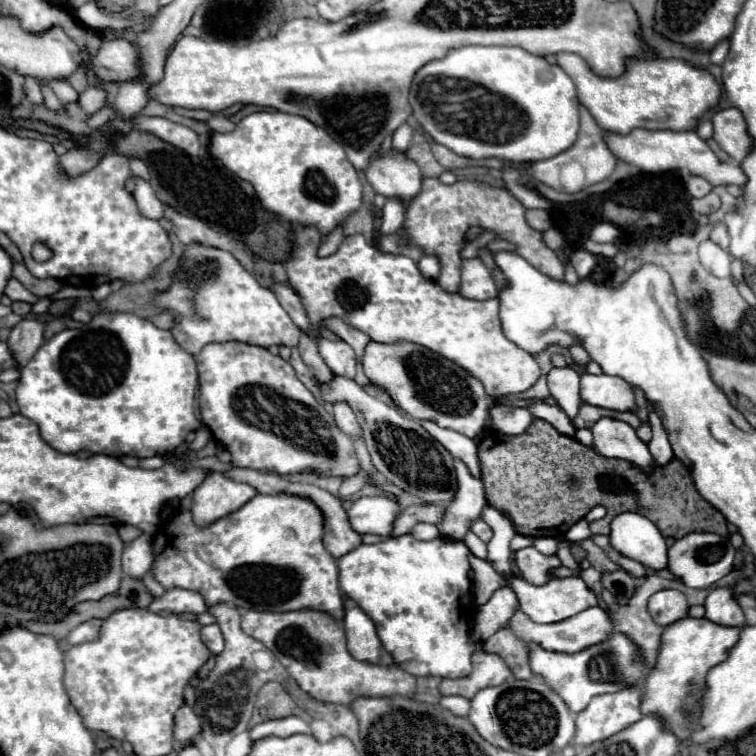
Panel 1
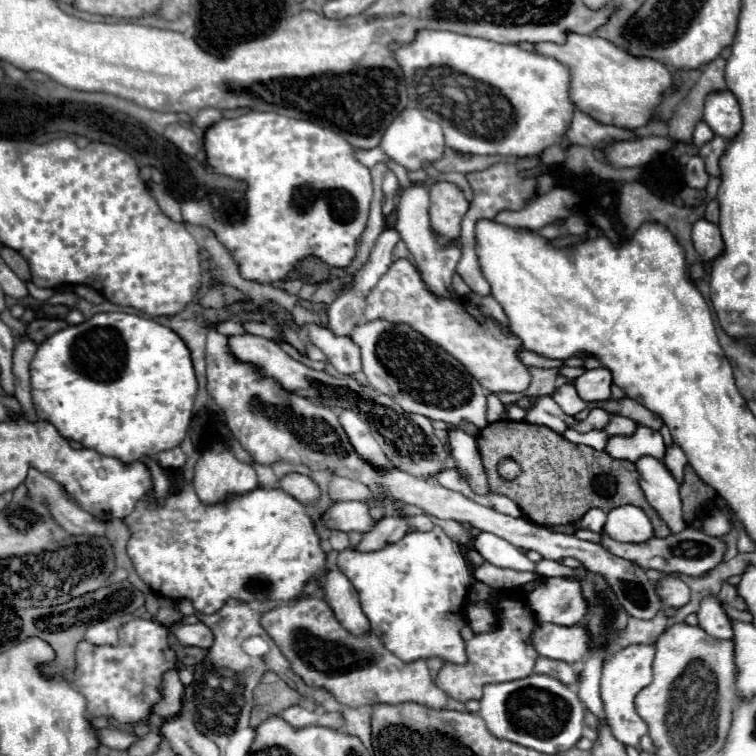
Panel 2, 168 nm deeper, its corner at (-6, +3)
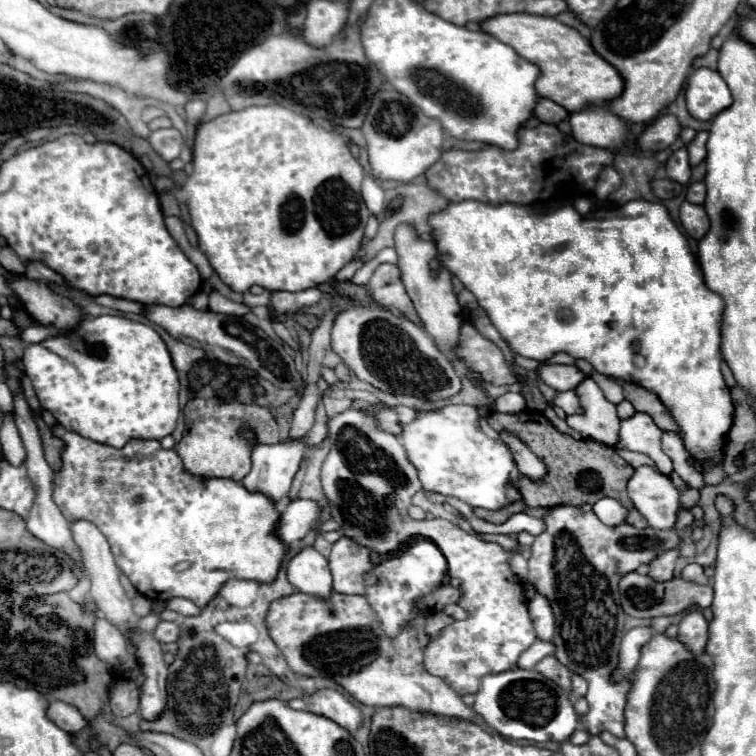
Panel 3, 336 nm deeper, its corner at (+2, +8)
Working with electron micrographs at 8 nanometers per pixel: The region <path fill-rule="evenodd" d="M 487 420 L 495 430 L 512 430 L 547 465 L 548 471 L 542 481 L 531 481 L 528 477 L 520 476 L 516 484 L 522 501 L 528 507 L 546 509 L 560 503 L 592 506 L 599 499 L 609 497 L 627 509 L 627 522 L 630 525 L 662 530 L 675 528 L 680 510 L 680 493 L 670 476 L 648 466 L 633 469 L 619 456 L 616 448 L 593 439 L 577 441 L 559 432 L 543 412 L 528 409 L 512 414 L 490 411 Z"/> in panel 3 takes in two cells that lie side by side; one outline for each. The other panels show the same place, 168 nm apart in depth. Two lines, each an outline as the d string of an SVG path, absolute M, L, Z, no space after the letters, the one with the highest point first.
M526 409L512 414L490 411L487 420L495 430L512 430L513 434L525 442L547 465L548 471L542 481L531 481L528 477L520 476L516 484L522 501L528 507L546 509L560 503L592 506L599 499L609 497L616 499L627 509L628 524L638 528L648 527L647 520L638 513L628 496L628 482L633 476L634 469L619 456L616 448L608 447L593 439L583 438L577 441L555 429L544 413L539 411Z
M648 466L634 469L628 482L628 496L638 513L655 529L674 529L680 510L679 490L670 476Z

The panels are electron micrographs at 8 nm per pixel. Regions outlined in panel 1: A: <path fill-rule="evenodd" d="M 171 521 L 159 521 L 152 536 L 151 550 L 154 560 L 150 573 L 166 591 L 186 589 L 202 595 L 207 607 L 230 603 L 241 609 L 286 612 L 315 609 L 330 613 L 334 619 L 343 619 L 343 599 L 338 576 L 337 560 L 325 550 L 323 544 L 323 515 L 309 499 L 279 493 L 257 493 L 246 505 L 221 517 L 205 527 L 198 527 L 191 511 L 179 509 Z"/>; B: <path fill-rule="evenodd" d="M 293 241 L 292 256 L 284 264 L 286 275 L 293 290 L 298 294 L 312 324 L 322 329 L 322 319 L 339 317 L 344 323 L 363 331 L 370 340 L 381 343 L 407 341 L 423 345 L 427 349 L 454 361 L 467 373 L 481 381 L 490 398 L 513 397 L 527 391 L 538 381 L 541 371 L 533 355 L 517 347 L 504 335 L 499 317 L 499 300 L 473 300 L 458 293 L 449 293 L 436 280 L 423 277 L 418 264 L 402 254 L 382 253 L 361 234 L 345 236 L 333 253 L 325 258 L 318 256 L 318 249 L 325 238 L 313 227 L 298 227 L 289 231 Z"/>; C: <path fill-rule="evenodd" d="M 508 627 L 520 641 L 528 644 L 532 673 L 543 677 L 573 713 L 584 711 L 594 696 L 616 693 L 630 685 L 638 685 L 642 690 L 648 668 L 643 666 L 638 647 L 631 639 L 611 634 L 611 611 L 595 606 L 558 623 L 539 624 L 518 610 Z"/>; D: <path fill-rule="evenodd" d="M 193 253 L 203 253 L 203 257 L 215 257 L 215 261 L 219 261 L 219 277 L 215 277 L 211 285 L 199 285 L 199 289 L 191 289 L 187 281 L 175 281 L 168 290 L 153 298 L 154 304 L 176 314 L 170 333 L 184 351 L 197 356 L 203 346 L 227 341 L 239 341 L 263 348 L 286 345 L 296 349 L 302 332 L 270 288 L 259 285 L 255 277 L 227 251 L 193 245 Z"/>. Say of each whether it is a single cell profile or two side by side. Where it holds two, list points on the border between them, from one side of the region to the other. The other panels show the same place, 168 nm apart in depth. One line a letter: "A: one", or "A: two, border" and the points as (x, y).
A: one
B: one
C: two, border (610, 633), (606, 639), (573, 653), (547, 650), (536, 642), (528, 644)
D: one

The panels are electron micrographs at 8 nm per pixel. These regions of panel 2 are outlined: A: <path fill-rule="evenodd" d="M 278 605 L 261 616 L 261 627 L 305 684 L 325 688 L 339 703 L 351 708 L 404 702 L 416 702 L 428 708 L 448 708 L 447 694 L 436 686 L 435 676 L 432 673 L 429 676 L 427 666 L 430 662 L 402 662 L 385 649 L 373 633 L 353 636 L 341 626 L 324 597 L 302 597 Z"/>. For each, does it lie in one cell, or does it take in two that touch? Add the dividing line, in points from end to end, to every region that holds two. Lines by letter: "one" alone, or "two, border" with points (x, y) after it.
A: one

